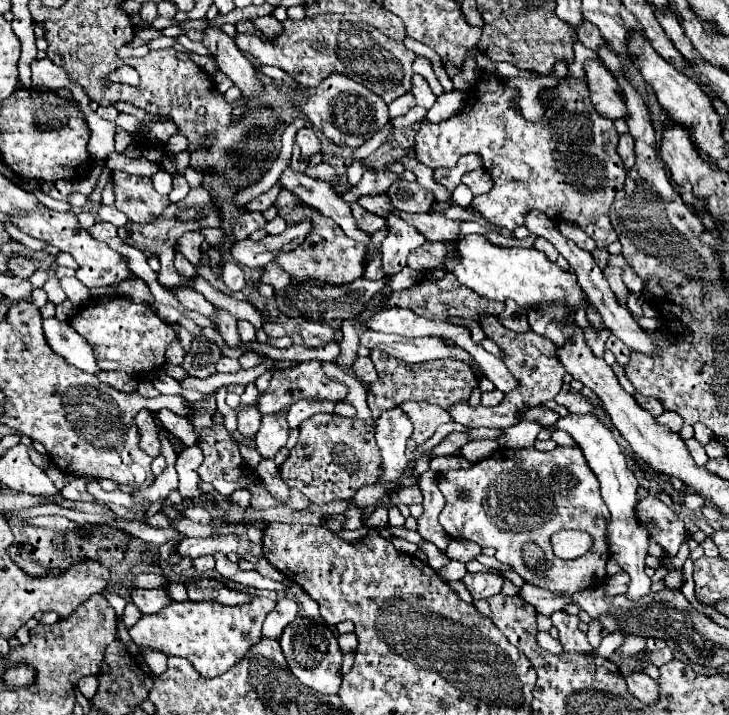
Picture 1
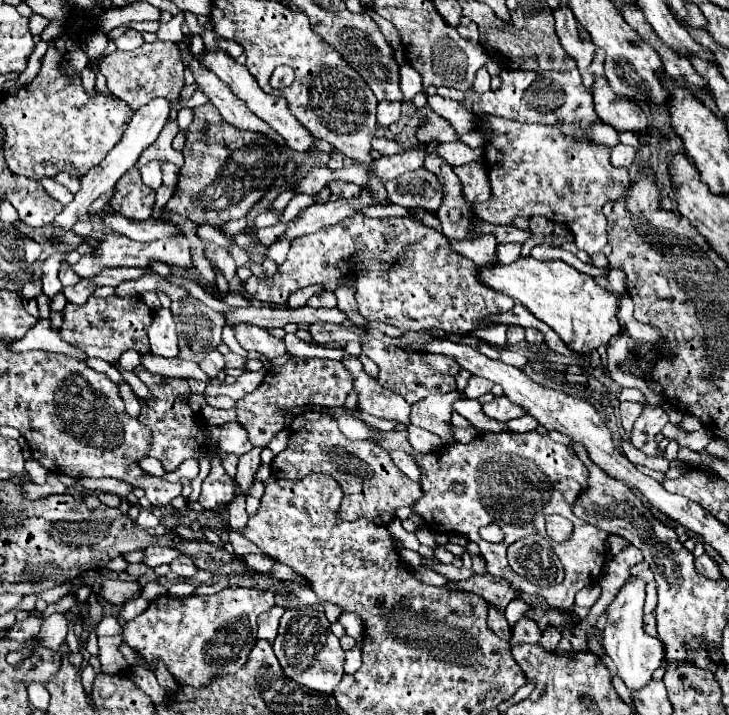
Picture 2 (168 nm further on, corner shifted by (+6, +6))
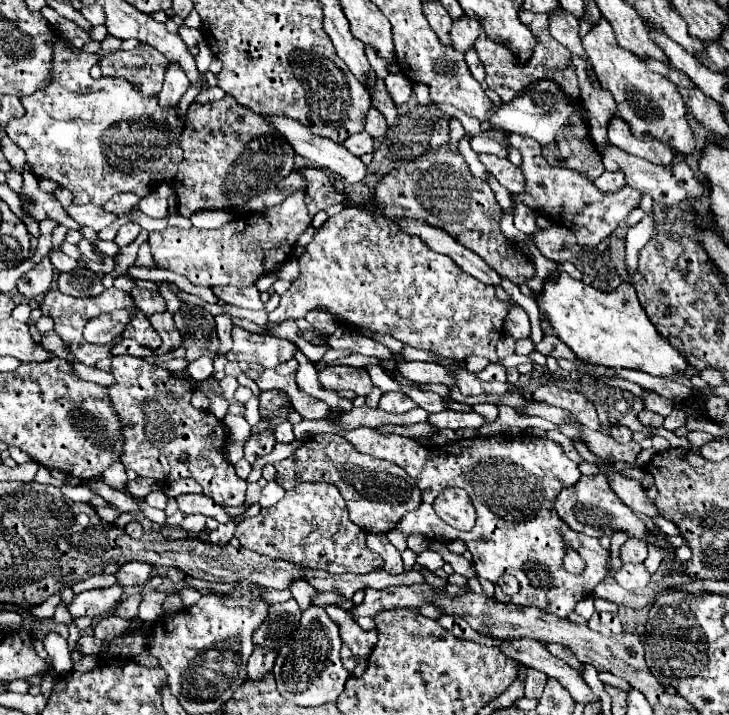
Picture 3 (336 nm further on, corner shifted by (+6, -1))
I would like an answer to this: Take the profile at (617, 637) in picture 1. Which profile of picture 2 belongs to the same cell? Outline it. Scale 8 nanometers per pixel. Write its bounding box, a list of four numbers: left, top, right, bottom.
[603,579,663,691]

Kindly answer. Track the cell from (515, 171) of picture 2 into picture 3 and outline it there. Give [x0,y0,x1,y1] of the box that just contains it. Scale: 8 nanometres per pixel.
[509,136,641,248]

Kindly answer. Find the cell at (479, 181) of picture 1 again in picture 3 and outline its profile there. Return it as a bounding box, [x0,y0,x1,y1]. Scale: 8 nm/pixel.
[373,118,535,284]

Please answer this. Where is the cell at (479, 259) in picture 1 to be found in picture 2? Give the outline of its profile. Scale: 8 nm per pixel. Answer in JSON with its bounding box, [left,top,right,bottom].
[481,257,623,353]

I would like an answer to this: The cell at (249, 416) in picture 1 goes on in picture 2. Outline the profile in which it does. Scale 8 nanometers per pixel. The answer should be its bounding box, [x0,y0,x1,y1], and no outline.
[219,421,249,455]

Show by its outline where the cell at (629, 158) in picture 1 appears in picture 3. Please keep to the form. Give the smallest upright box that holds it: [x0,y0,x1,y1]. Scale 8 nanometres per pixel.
[595,172,625,192]

